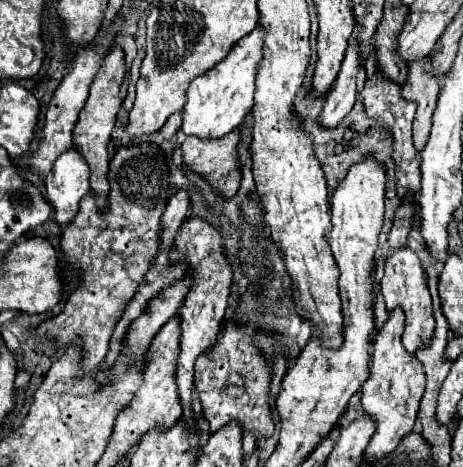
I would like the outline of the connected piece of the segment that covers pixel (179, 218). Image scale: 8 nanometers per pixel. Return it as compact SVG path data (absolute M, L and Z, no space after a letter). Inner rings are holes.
M179 190L177 194L171 196L171 200L167 202L167 208L163 212L163 230L159 232L159 238L161 238L159 254L169 252L173 248L173 238L175 238L179 226L183 224L187 212L189 212L189 196L185 190Z

